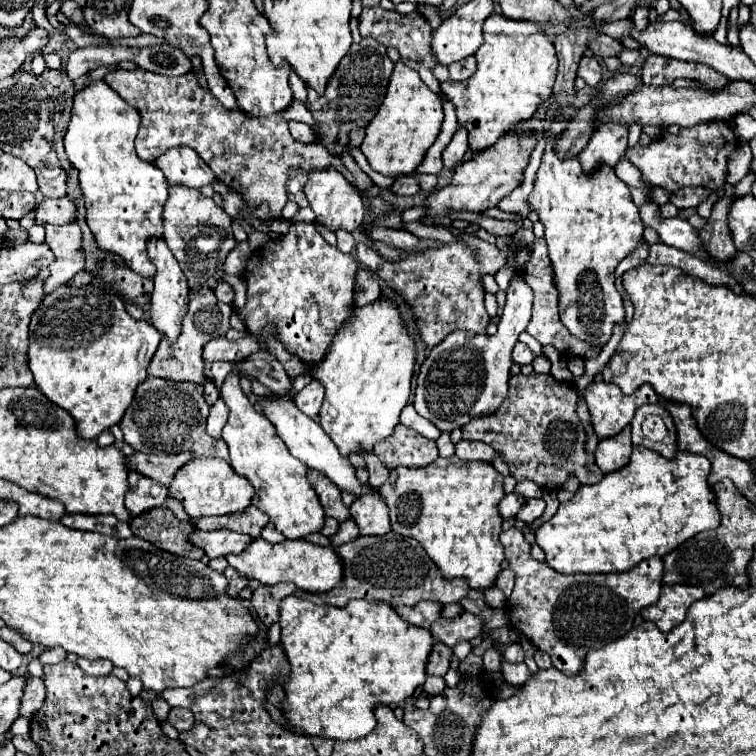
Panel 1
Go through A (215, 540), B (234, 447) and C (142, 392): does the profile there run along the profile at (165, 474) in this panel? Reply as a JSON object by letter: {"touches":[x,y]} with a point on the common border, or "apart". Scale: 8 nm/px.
{"A":"apart","B":"apart","C":{"touches":[166,453]}}

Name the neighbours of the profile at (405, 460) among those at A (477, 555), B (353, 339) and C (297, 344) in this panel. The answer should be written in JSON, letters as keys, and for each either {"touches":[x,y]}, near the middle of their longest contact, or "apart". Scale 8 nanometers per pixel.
{"A":{"touches":[414,467]},"B":{"touches":[385,438]},"C":"apart"}

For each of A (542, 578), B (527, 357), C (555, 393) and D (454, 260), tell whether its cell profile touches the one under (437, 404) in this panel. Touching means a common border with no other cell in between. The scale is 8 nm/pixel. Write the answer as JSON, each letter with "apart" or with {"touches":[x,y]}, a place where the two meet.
{"A":"apart","B":{"touches":[512,350]},"C":{"touches":[495,411]},"D":{"touches":[452,332]}}

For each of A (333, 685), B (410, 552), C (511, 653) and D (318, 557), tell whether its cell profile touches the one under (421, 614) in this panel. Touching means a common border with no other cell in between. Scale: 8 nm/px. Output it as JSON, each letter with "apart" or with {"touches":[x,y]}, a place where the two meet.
{"A":{"touches":[406,620]},"B":{"touches":[418,602]},"C":"apart","D":"apart"}

